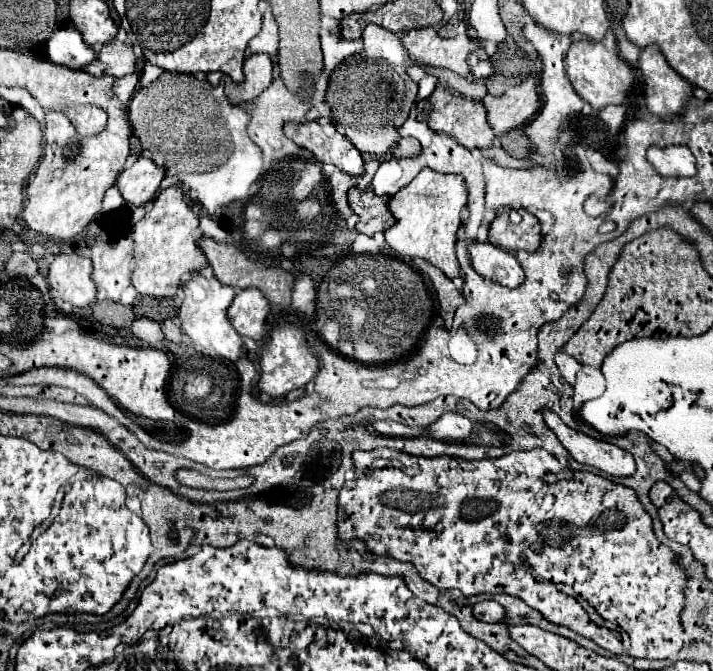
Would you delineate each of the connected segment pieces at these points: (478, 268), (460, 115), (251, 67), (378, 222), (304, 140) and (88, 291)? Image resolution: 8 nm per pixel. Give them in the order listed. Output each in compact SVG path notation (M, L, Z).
M473 242L469 246L471 262L477 274L507 288L517 288L523 282L523 268L515 256L491 242Z
M437 84L435 92L421 100L417 104L417 118L423 120L431 130L435 132L441 132L441 134L447 134L447 136L453 136L461 146L465 148L491 148L493 146L493 130L487 122L487 110L481 102L473 102L469 98L465 98L463 94L459 92L453 92L441 84Z
M251 54L245 60L243 72L245 72L245 82L235 84L229 76L223 74L223 82L225 82L225 92L231 98L233 104L245 104L253 98L257 98L271 82L271 58L267 54Z
M353 186L347 194L349 194L351 210L359 216L359 222L355 226L357 232L365 236L373 236L393 226L393 218L387 208L389 196L377 196L371 186L369 188Z
M317 118L311 122L285 122L283 132L297 146L313 152L321 164L333 164L353 176L359 176L365 170L359 150L345 136L341 136L329 120L321 122Z
M67 252L57 254L49 268L47 282L53 290L57 290L57 294L65 302L77 308L83 308L95 302L97 290L91 280L91 260L89 258L83 258L79 254L67 254Z

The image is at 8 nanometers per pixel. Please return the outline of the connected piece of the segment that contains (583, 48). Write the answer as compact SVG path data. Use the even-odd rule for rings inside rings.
M591 38L571 42L569 52L565 56L565 74L575 92L595 110L601 110L607 104L621 104L629 96L635 82L631 66L619 56L619 52L607 50L603 42L593 42Z

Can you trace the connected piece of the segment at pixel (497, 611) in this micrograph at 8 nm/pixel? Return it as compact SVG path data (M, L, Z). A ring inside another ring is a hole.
M485 600L473 606L473 616L487 624L501 624L505 622L505 608L493 600Z

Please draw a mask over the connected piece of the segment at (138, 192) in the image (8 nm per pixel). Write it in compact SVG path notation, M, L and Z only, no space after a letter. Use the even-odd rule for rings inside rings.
M139 156L133 166L121 172L115 186L121 190L125 202L133 206L143 206L155 198L163 178L165 170L161 166L157 166L151 158Z

